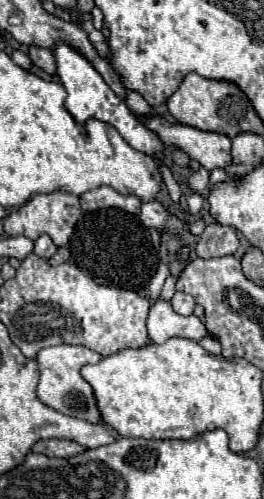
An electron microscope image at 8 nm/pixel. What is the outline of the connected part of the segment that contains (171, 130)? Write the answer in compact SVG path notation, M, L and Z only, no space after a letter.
M137 116L137 120L155 132L165 146L183 150L189 158L197 160L203 168L227 168L233 164L231 138L217 132L203 132L183 124L171 124L161 116Z

